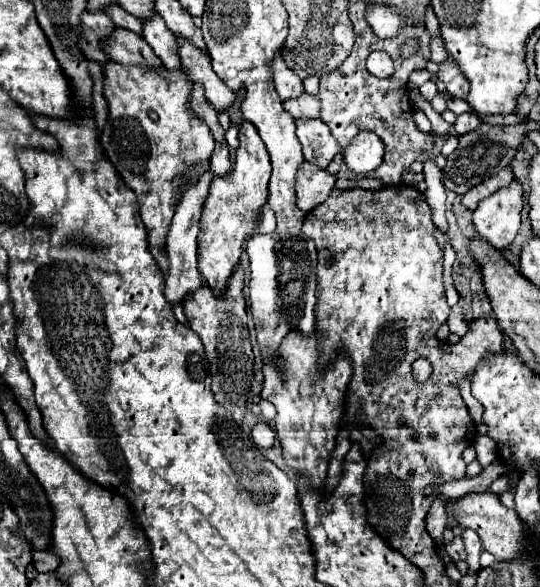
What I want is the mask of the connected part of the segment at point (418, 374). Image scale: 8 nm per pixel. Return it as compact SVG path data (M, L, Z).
M424 358L416 360L412 368L414 368L414 378L416 378L418 382L428 380L428 378L430 378L430 374L432 374L432 366L430 366L430 362L428 362L428 360L424 360Z

